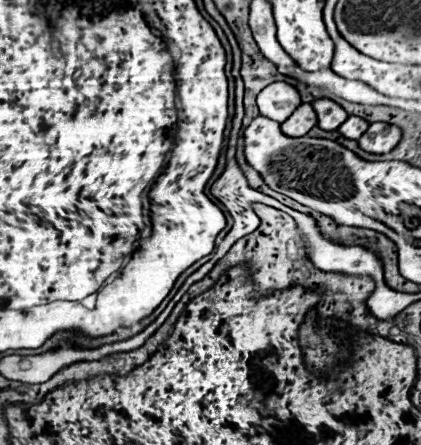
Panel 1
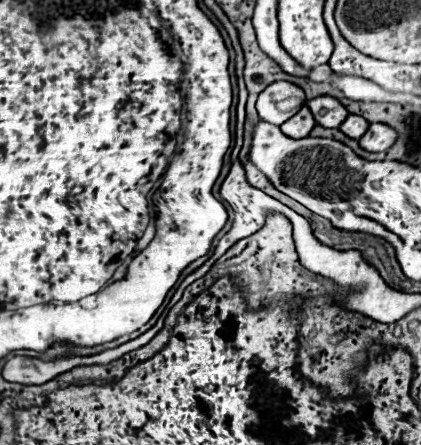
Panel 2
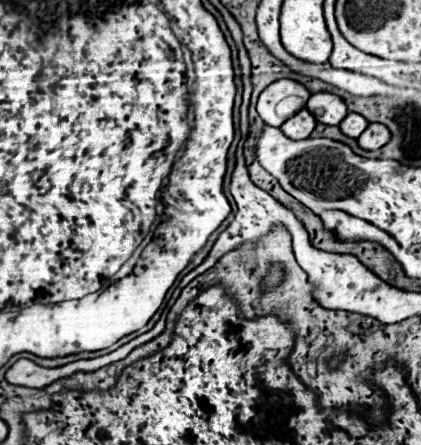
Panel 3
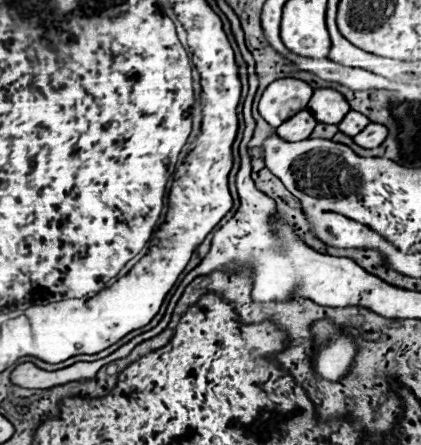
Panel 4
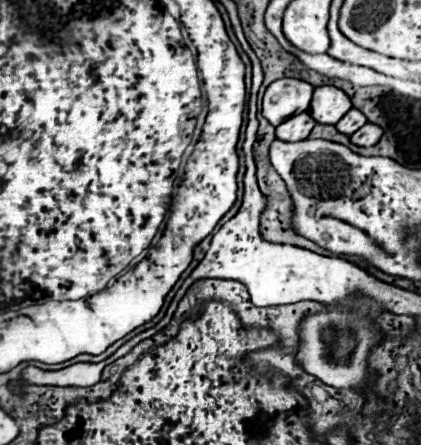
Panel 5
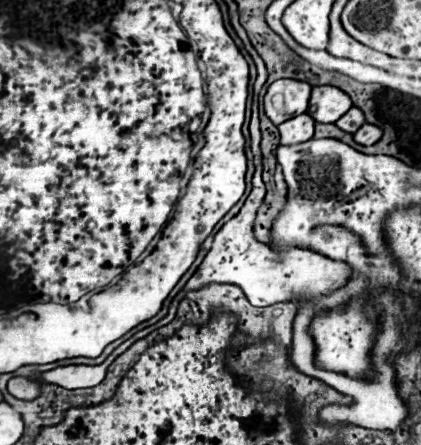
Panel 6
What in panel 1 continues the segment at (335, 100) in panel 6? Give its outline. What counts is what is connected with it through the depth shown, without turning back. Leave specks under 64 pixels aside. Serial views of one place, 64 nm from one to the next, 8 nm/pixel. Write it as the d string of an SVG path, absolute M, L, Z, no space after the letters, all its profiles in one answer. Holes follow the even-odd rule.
M320 98L320 100L312 102L312 108L318 116L318 126L322 130L328 130L328 132L338 130L338 126L348 118L346 110L340 104L336 104L334 100L328 100L328 98Z

